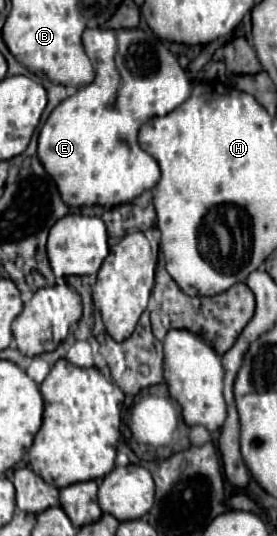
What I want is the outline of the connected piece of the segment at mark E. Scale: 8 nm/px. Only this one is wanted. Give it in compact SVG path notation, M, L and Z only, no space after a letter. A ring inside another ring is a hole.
M85 29L82 45L85 47L87 57L95 65L95 79L90 85L80 88L73 97L67 97L53 109L53 113L49 115L39 133L39 149L37 149L39 161L43 163L47 173L55 179L61 199L69 207L83 207L83 205L115 207L119 203L131 203L145 189L155 187L159 181L157 161L149 153L141 151L137 142L140 127L155 115L167 115L169 111L179 107L191 95L193 85L187 79L181 65L177 63L177 57L151 31Z

